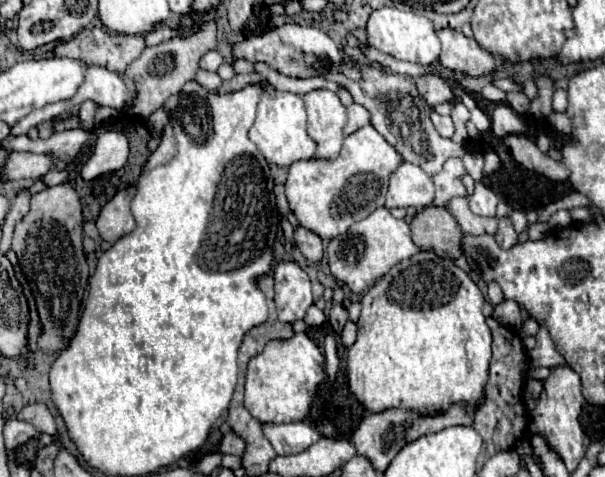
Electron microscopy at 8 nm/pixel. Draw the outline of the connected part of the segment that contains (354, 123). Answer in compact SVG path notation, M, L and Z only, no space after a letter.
M360 104L348 106L348 124L344 128L344 136L356 132L358 128L366 126L368 122L370 122L370 112L364 106L360 106Z

